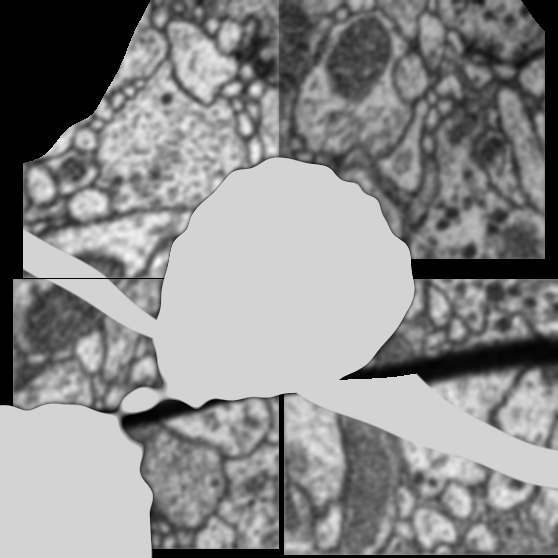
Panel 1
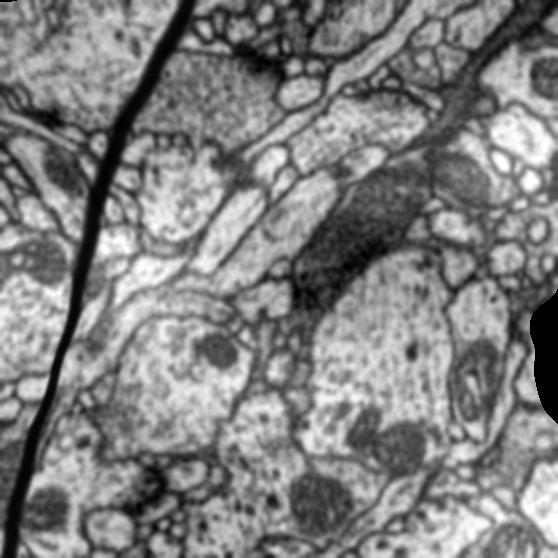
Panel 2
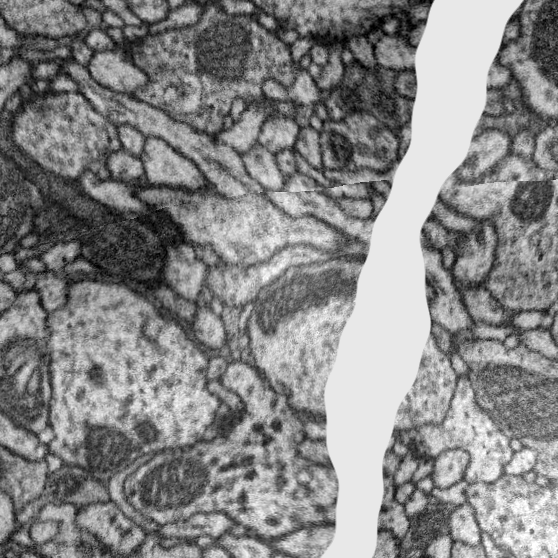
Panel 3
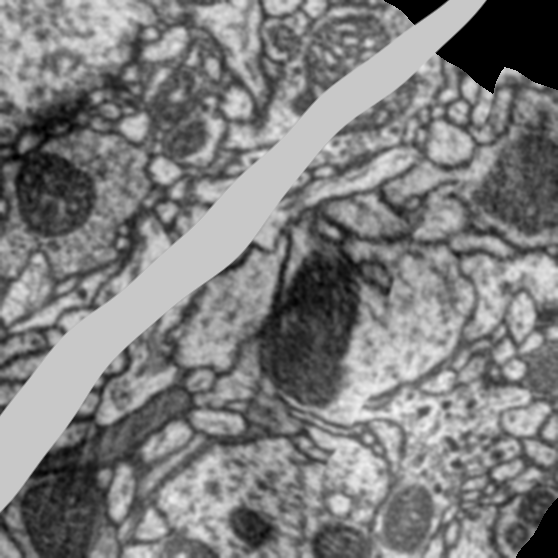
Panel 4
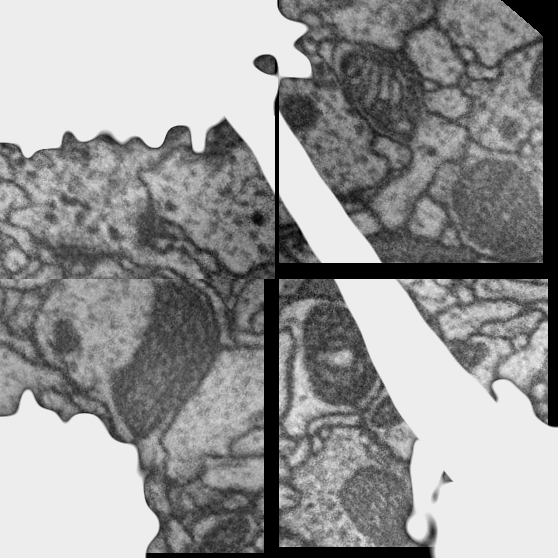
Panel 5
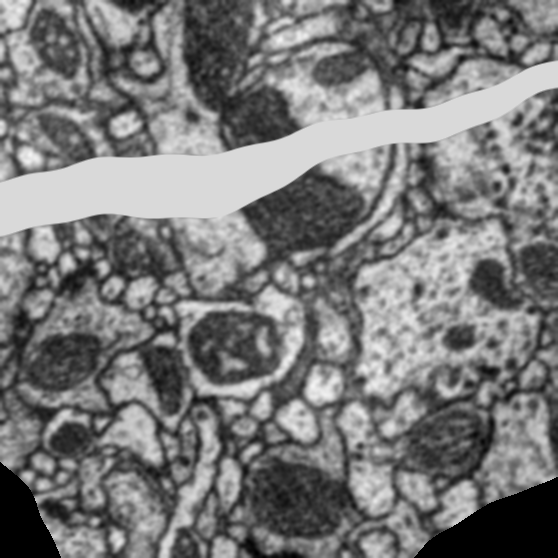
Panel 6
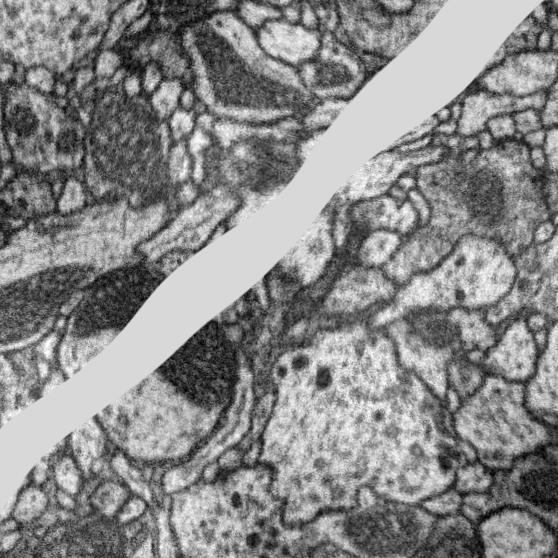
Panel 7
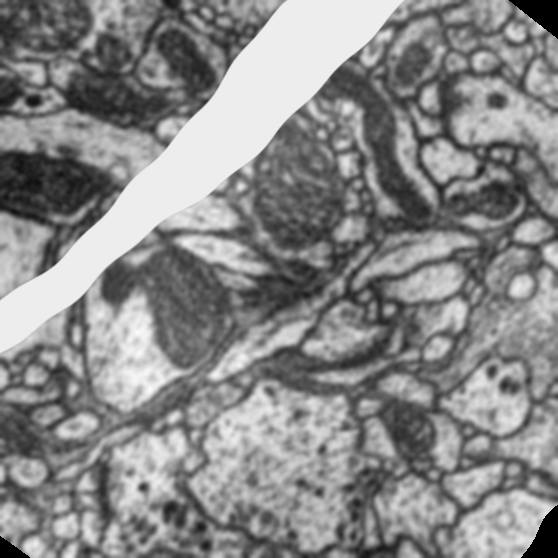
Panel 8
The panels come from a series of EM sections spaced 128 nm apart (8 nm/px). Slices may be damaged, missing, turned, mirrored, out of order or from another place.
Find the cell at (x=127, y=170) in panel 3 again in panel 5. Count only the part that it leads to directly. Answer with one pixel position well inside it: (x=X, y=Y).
(x=488, y=286)

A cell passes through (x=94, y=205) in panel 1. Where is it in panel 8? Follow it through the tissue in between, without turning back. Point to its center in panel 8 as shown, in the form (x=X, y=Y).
(x=172, y=129)

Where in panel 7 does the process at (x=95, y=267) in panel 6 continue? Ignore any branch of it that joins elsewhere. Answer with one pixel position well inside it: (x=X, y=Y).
(x=131, y=81)

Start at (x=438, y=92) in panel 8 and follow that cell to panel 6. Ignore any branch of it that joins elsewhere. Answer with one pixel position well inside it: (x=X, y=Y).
(x=69, y=430)

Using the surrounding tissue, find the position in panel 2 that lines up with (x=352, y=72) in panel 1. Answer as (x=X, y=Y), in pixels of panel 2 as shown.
(x=59, y=482)

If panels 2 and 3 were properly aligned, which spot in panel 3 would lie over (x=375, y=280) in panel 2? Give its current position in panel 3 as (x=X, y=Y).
(x=116, y=296)

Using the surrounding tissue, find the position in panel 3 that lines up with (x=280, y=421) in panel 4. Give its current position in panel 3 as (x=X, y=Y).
(x=231, y=344)

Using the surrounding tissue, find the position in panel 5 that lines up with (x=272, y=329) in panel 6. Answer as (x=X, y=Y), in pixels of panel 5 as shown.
(x=307, y=321)

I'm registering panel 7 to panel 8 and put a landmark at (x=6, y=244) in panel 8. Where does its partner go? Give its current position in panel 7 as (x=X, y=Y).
(x=4, y=374)

